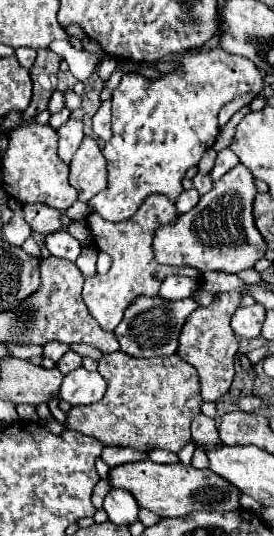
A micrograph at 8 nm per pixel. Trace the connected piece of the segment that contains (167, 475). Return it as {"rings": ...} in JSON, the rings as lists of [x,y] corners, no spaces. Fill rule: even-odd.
{"rings":[[[151,460],[121,464],[109,470],[111,488],[123,488],[133,494],[139,508],[155,512],[163,518],[187,516],[197,510],[205,512],[231,512],[239,508],[239,490],[231,488],[227,480],[215,476],[211,470],[197,470],[183,464],[157,464]]]}

